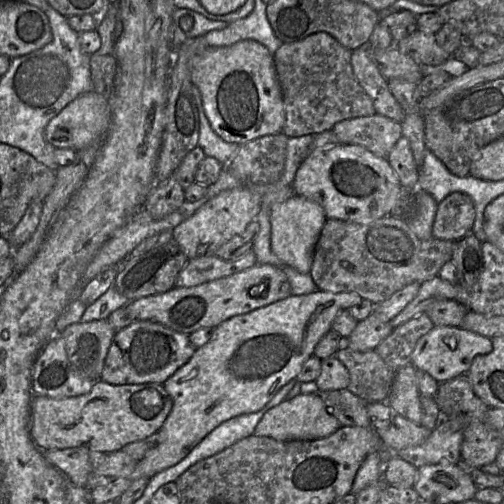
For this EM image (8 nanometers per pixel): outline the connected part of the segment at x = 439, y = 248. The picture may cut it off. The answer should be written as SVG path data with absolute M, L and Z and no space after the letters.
M386 216L368 224L327 219L315 245L309 274L319 290L355 292L377 305L408 284L437 277L442 266L451 261L455 244L418 238L404 217Z

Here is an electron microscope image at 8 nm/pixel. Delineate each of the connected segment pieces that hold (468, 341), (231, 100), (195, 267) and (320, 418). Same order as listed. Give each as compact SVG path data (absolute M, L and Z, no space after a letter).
M434 326L421 336L411 355L411 364L430 374L439 383L467 373L475 356L488 354L493 344L489 337L456 326Z
M245 39L194 54L191 77L202 98L211 128L224 141L242 145L256 138L282 133L285 109L271 52L261 43Z
M252 249L232 261L223 260L215 254L191 259L177 275L175 287L193 287L228 277L244 271L256 263L256 256Z
M314 392L299 394L269 409L257 424L253 434L279 441L315 440L331 435L340 427L337 418L327 411L319 393Z

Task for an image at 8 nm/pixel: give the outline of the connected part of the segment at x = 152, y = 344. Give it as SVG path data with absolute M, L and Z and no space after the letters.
M135 320L113 337L100 380L112 385L163 384L192 357L196 349L186 334L156 322Z

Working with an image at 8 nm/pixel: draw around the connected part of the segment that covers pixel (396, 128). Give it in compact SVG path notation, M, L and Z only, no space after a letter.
M377 113L340 121L332 131L341 144L359 145L383 158L402 137L401 122Z

